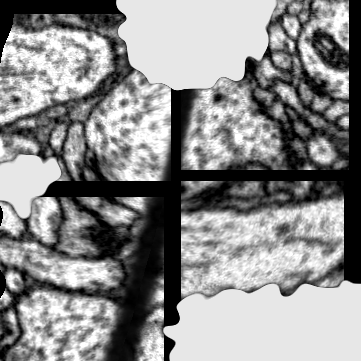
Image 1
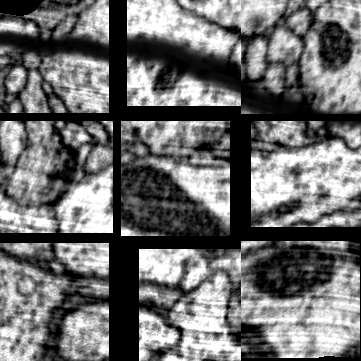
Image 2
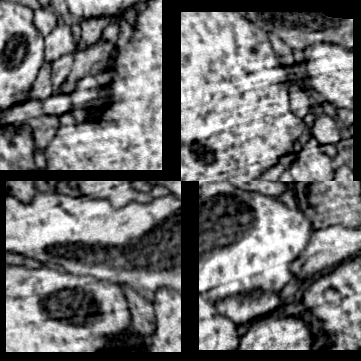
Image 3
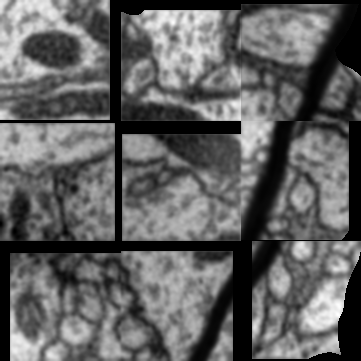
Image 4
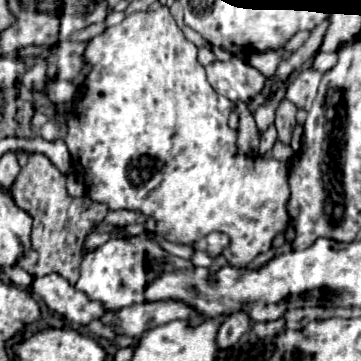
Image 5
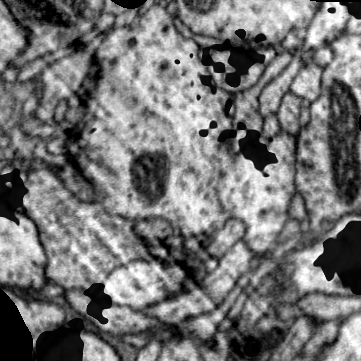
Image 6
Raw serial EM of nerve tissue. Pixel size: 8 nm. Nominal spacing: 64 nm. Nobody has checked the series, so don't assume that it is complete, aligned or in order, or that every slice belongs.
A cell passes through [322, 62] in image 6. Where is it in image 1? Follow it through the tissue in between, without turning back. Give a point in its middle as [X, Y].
[292, 25]

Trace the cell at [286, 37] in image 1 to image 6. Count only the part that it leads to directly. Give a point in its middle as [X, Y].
[307, 86]

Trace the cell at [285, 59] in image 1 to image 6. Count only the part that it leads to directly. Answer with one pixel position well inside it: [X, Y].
[289, 115]

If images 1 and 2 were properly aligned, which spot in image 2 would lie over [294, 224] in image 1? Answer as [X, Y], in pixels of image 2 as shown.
[296, 166]

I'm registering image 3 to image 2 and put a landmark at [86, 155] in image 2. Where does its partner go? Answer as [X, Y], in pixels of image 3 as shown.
[291, 184]

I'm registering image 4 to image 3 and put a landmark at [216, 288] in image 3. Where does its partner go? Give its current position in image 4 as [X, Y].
[208, 92]

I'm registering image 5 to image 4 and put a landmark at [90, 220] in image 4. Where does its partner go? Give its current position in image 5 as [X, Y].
[264, 194]

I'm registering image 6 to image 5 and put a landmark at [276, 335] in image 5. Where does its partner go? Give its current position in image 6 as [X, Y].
[295, 332]

